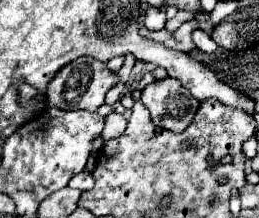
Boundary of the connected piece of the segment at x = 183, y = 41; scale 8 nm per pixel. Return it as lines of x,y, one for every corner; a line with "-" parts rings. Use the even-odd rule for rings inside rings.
139,21
139,33
143,37
159,42
170,49
183,51
183,53
191,53
196,47
191,39
191,33
199,26
197,21
187,21
183,23
175,33
171,33
166,29
161,31
149,31
143,22

